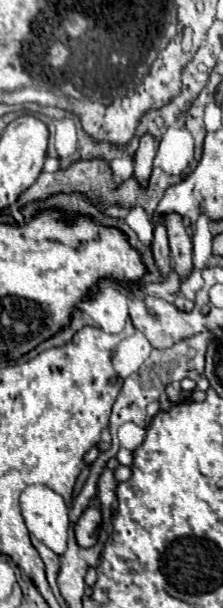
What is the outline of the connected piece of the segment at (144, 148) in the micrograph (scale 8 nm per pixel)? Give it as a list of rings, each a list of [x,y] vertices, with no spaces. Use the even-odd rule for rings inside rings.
[[[144,135],[134,155],[134,175],[132,177],[138,181],[138,187],[142,187],[144,173],[152,173],[154,157],[156,157],[156,141],[152,139],[152,135]]]

